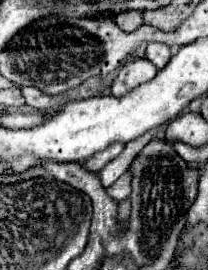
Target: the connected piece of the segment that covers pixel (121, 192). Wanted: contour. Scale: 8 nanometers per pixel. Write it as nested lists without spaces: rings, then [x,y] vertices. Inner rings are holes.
[[[125,172],[115,183],[106,189],[108,195],[120,202],[131,193],[131,172]]]

